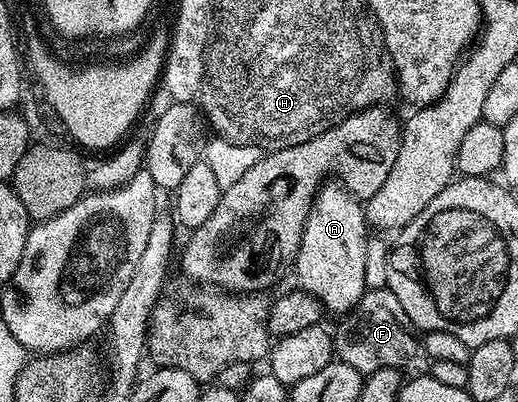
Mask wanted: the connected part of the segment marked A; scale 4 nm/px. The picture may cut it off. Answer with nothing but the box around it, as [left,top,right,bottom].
[293,183,368,315]

